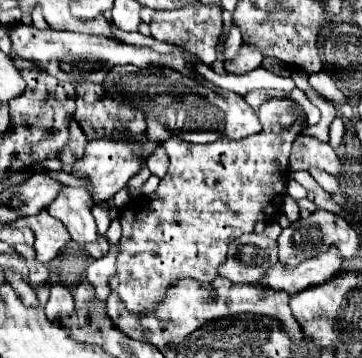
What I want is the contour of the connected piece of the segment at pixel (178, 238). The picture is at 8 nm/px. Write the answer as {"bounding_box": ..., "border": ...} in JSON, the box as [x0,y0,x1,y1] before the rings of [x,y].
{"bounding_box":[110,97,302,313],"border":[[[290,97],[272,99],[260,105],[260,123],[264,129],[254,137],[240,141],[218,139],[208,145],[194,145],[176,137],[162,143],[168,155],[168,173],[160,179],[160,185],[150,195],[140,195],[130,199],[120,211],[122,239],[116,257],[116,275],[110,281],[110,289],[118,291],[122,303],[132,313],[144,313],[154,309],[154,305],[164,297],[168,285],[174,279],[194,277],[198,281],[212,281],[218,277],[218,265],[226,261],[228,245],[242,233],[252,233],[258,219],[266,219],[264,209],[270,205],[270,221],[280,213],[280,205],[288,183],[288,155],[294,139],[302,131],[302,125],[292,125],[288,129],[280,127],[278,117],[284,109],[292,105]]]}

